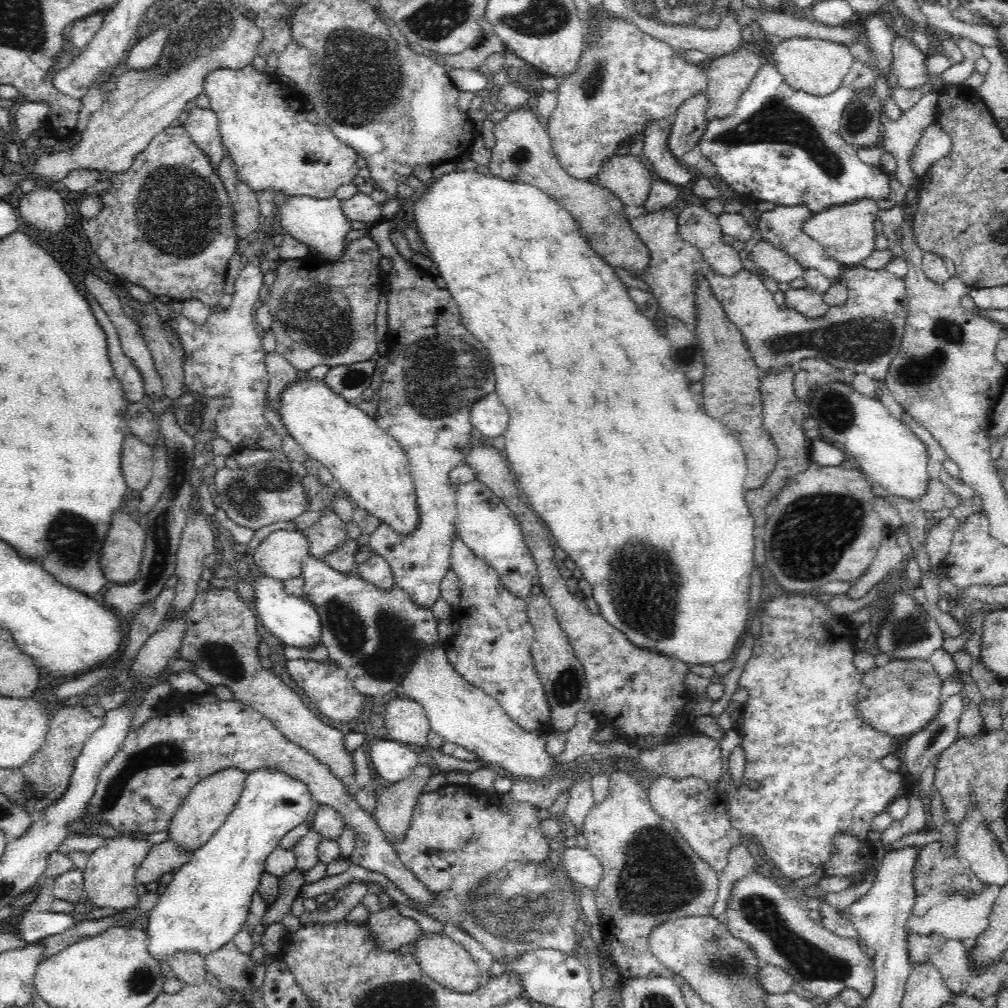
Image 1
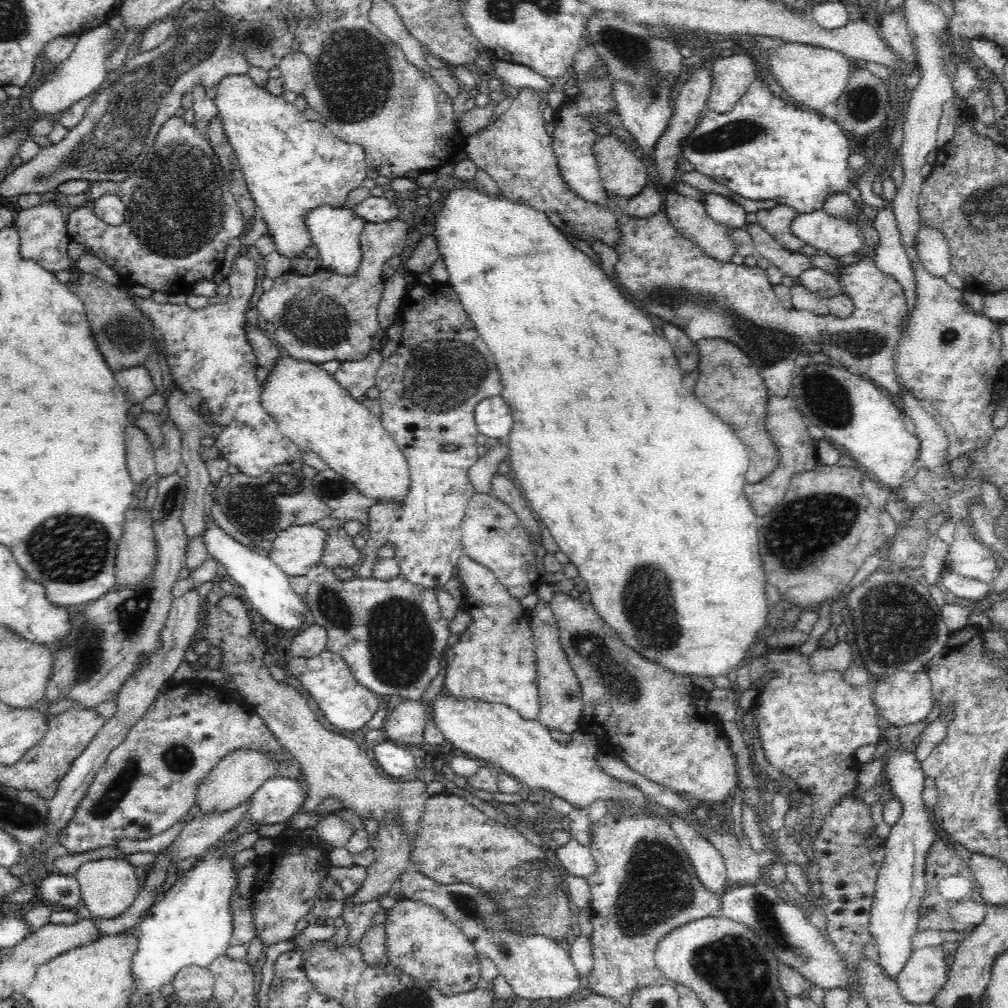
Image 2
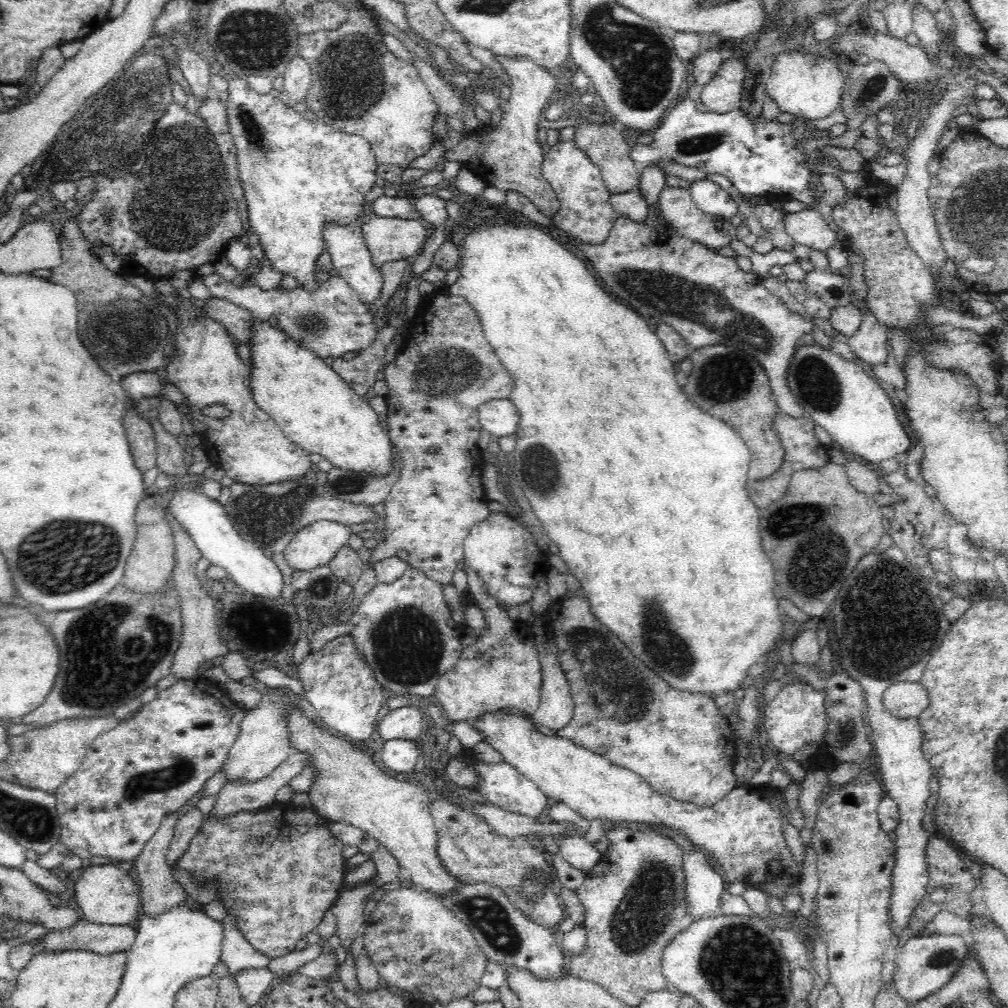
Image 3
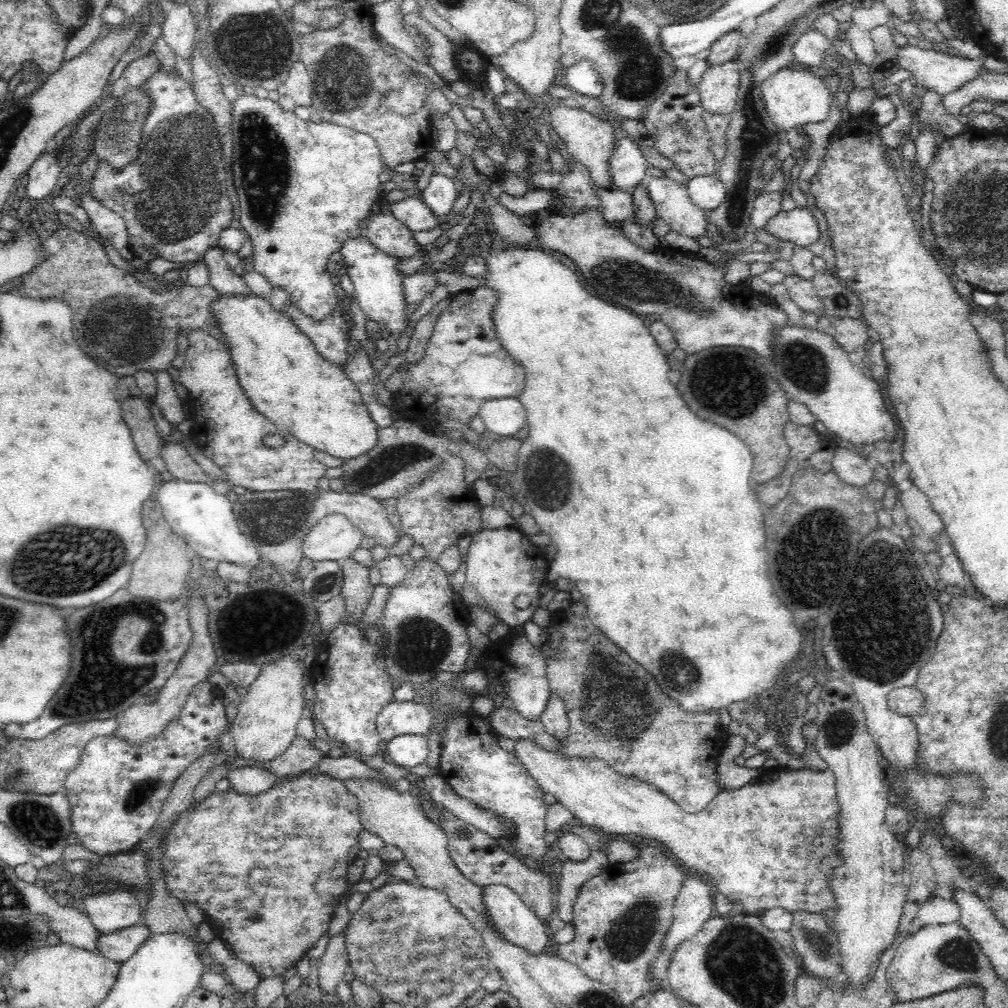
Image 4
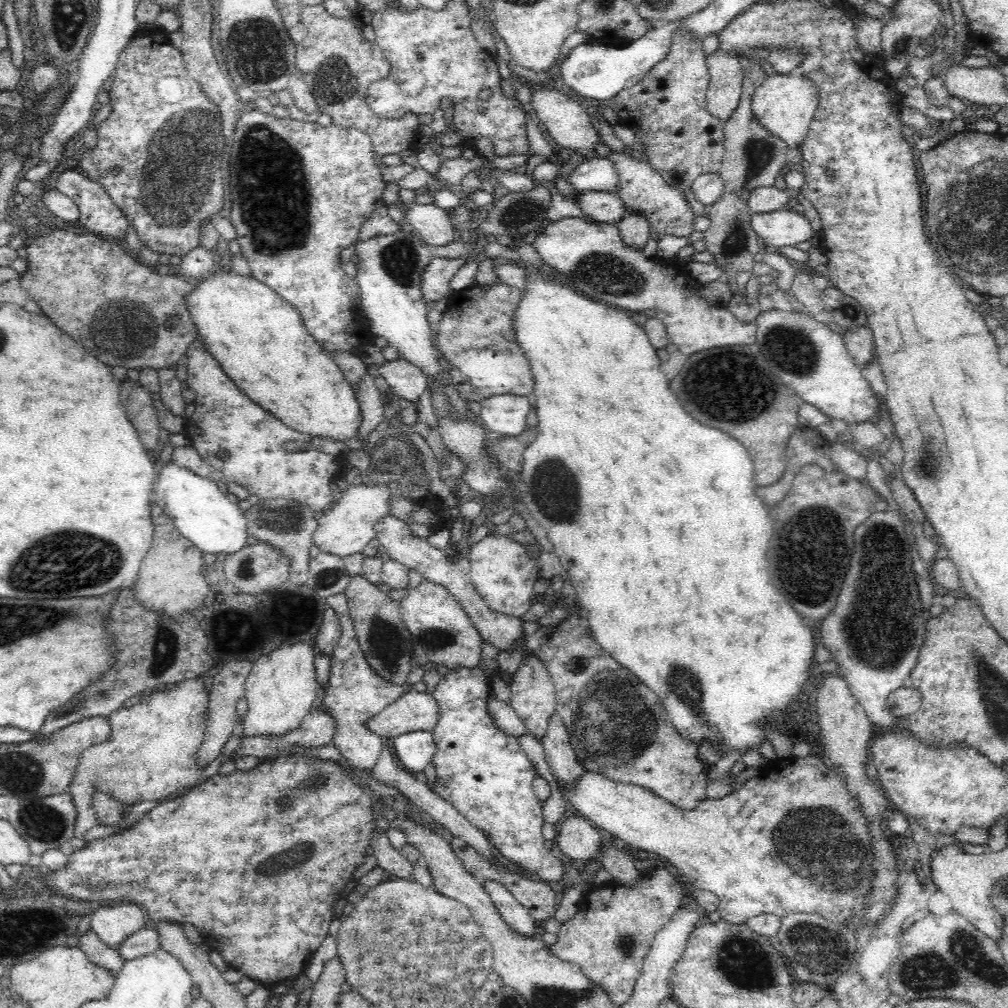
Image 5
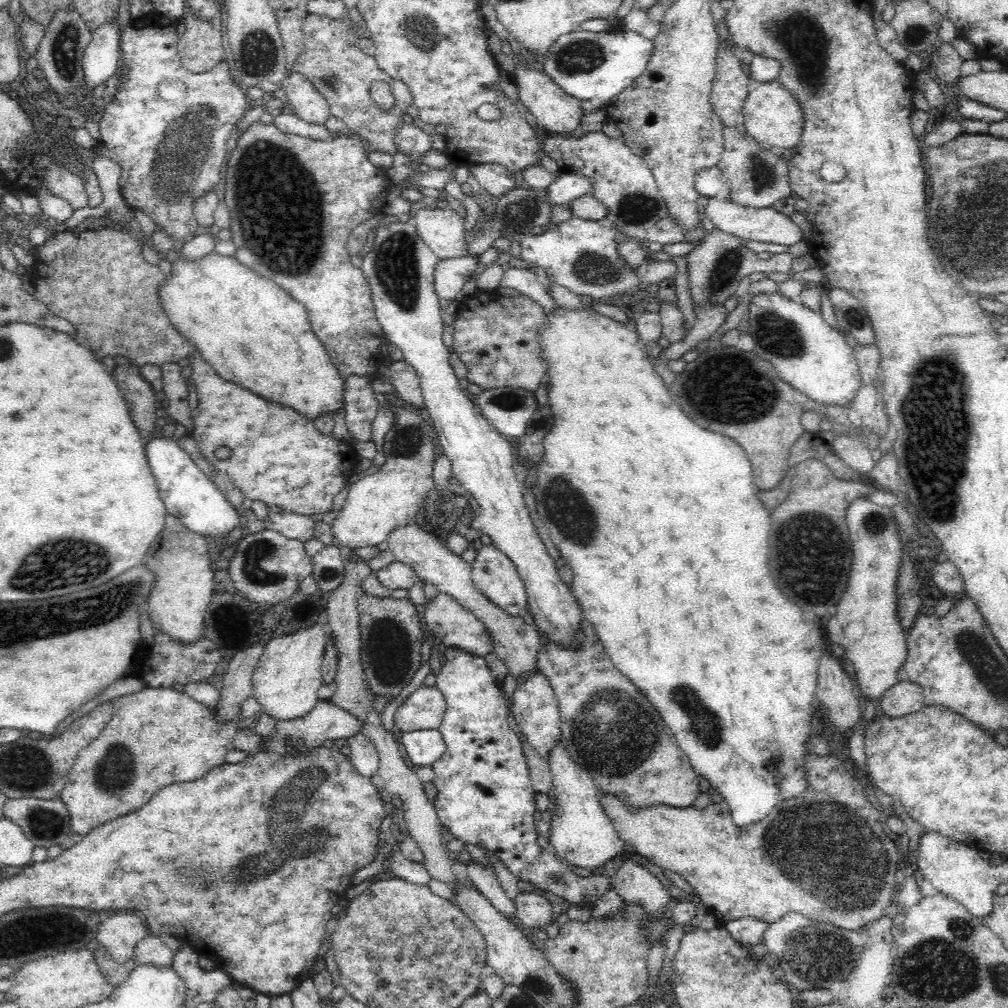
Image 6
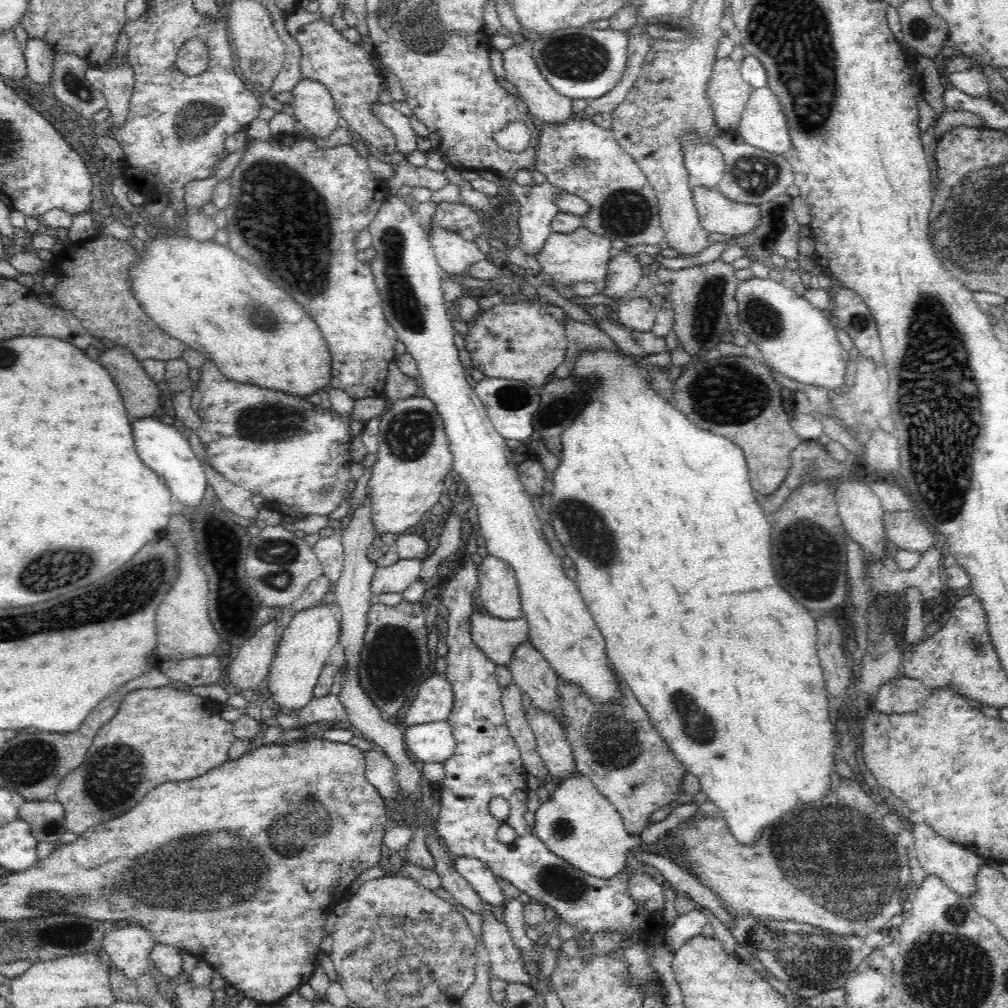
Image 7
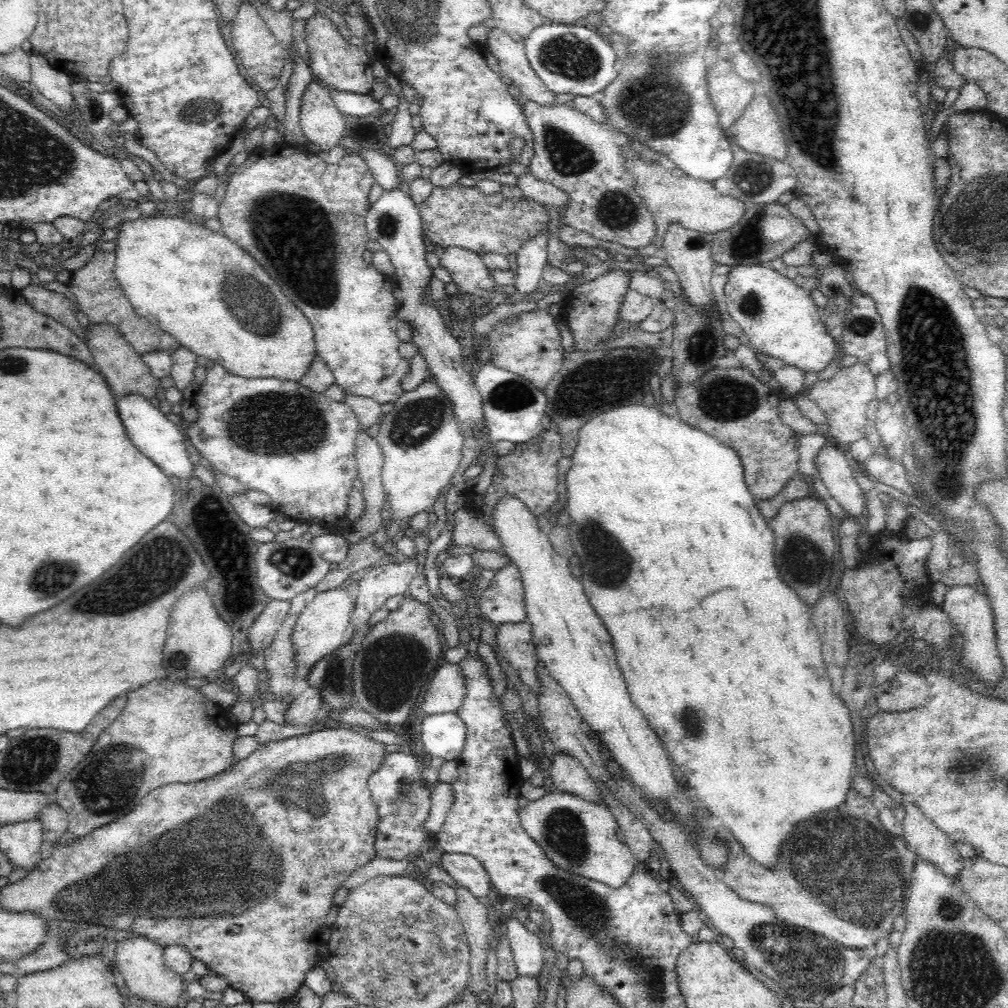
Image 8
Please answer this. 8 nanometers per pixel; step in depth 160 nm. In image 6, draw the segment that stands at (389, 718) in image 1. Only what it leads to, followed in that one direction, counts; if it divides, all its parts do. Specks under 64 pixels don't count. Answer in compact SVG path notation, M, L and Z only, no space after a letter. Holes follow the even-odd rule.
M420 685L398 708L394 721L401 733L438 729L447 710L437 686ZM320 700L318 704L314 706L314 709L305 716L278 721L274 735L268 738L262 737L261 742L262 745L268 745L273 738L284 739L286 736L289 736L290 738L300 738L300 740L304 740L306 747L311 749L321 747L324 744L331 744L339 739L346 740L351 738L354 734L359 733L361 727L362 724L348 712L341 710L328 700Z

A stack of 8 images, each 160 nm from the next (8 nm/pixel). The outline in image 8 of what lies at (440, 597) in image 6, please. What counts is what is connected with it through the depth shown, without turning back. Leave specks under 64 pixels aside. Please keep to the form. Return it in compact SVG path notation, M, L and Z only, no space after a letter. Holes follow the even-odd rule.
M526 620L518 624L501 624L496 627L496 638L502 658L510 664L520 683L540 698L541 680L537 675L539 656L532 636L532 624Z

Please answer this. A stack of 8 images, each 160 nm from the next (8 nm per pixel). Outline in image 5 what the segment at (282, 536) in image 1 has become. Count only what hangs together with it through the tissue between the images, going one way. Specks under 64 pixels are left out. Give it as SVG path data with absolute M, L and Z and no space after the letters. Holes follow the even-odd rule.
M388 483L354 484L346 489L346 492L332 504L324 514L317 519L317 527L313 534L313 544L316 544L321 552L328 552L336 556L350 556L361 552L363 548L377 538L375 526L377 522L390 514L391 490Z

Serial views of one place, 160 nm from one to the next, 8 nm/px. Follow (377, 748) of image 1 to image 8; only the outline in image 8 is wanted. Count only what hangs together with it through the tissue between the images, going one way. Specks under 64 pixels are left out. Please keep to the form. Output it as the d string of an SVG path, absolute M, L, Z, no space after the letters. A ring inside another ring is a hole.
M458 712L427 715L420 728L424 750L432 758L459 759L466 745L468 729Z

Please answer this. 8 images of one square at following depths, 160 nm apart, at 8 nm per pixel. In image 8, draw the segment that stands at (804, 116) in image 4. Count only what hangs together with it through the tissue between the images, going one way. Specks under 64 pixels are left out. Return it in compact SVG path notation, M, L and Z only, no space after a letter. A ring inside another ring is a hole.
M756 94L742 116L725 133L732 144L748 153L779 161L787 157L778 114L764 94Z

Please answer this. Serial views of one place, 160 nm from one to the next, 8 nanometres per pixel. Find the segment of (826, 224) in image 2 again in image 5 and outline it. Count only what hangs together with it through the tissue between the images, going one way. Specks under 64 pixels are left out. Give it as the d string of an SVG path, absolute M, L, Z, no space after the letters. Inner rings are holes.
M782 209L751 213L750 225L760 242L780 249L806 242L815 234L805 218L793 211Z

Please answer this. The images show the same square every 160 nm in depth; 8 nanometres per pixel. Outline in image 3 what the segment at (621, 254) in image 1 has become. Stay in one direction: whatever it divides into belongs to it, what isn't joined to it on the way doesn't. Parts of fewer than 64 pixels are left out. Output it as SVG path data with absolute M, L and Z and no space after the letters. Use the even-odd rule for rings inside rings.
M498 56L496 62L510 79L511 94L506 101L506 111L502 114L501 124L496 129L491 126L478 130L467 139L460 141L452 149L444 150L441 160L434 170L442 172L448 161L460 163L462 169L472 171L484 180L487 186L500 190L516 190L524 194L540 212L549 219L558 212L558 199L548 181L541 173L545 146L538 145L536 132L539 119L544 110L555 99L555 91L564 86L558 80L556 71L546 70L529 56Z

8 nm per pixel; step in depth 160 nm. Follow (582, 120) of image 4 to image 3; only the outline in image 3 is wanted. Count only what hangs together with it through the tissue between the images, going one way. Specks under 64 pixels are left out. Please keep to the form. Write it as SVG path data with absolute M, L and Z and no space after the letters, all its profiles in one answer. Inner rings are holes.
M586 119L586 122L578 122L572 125L574 129L573 140L576 146L586 156L598 166L606 189L610 193L628 192L638 185L639 173L628 155L628 144L624 141L624 136L620 131L614 129L606 122L594 122Z

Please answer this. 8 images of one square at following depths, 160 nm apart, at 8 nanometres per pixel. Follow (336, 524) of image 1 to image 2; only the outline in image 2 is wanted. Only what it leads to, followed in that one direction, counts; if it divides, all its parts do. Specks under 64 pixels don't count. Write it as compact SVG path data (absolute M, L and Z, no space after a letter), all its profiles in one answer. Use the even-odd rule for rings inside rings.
M334 527L328 530L329 538L326 541L321 562L326 568L334 570L338 567L357 569L363 564L362 552L354 547L353 538L345 531L345 527Z

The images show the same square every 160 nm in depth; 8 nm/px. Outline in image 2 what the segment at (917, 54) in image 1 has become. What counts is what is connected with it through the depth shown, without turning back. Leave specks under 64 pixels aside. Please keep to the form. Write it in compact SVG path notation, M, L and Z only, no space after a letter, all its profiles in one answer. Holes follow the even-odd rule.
M889 9L879 20L879 35L904 62L915 65L916 50L908 33L908 24L901 9Z

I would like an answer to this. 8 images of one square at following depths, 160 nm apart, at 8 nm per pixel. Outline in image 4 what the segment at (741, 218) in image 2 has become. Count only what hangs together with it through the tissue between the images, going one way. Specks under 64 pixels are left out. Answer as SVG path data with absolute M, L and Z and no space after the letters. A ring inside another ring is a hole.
M716 174L691 178L687 191L692 202L707 213L718 208L725 196L724 183Z

